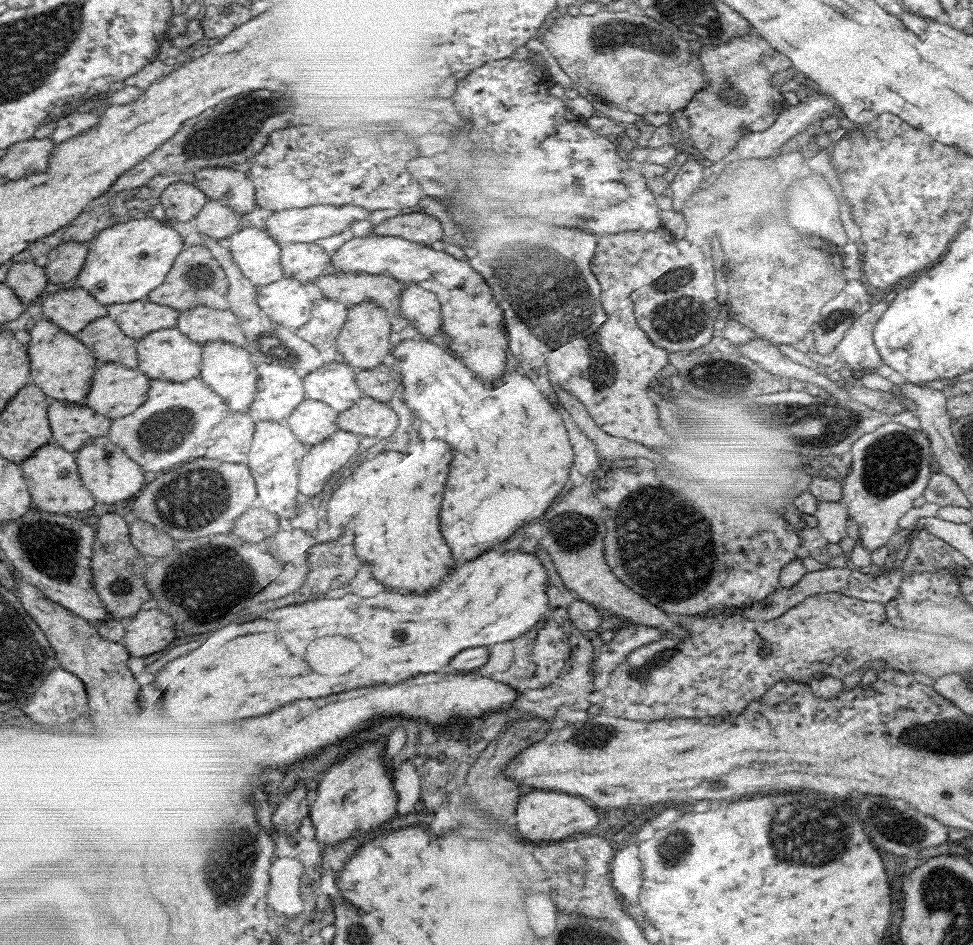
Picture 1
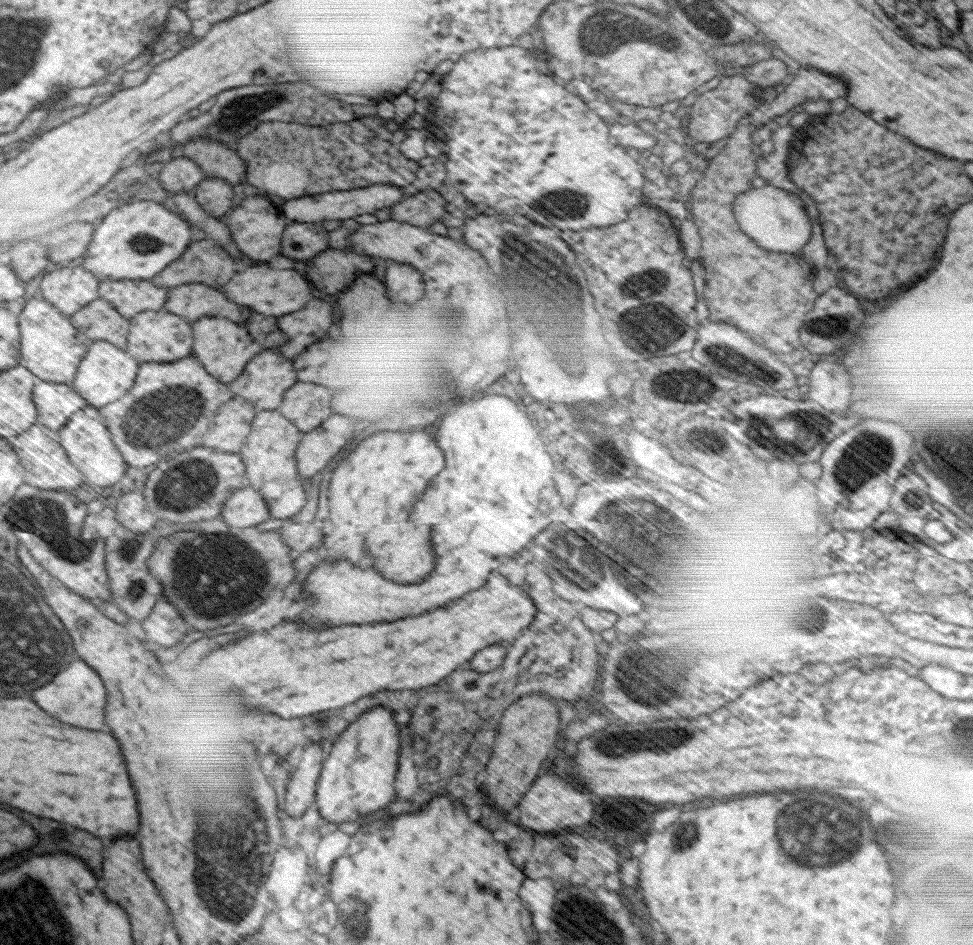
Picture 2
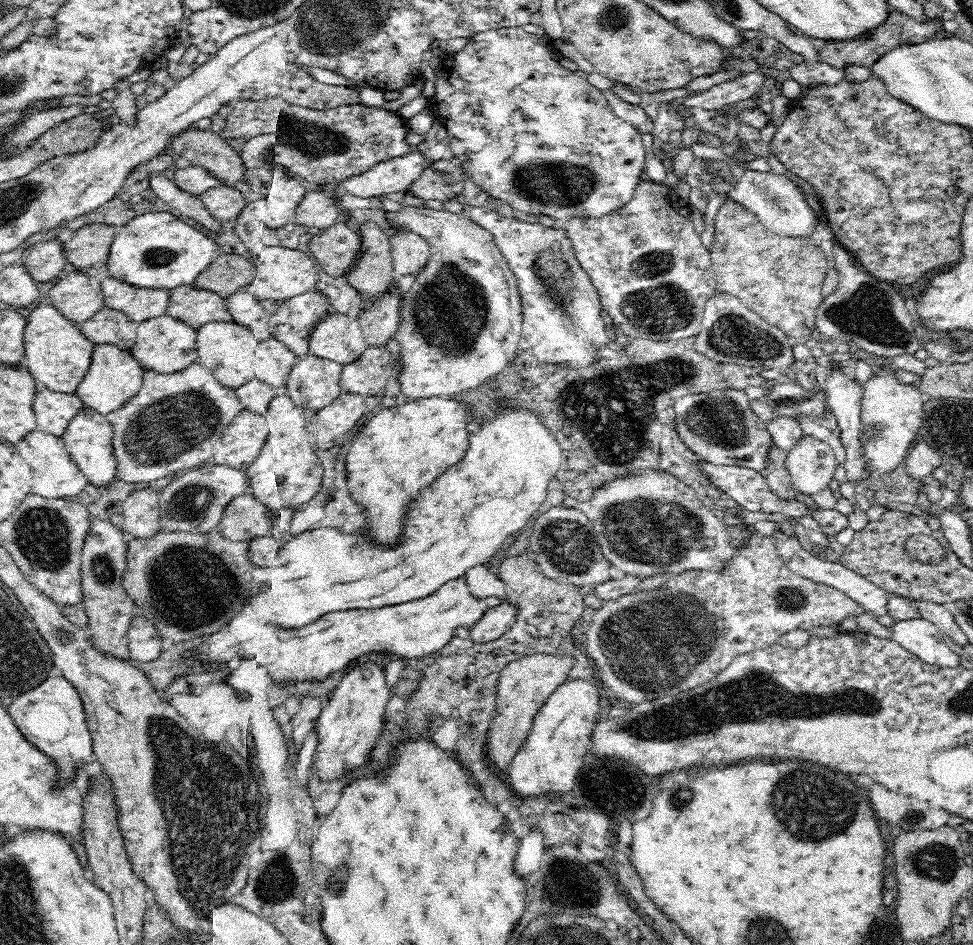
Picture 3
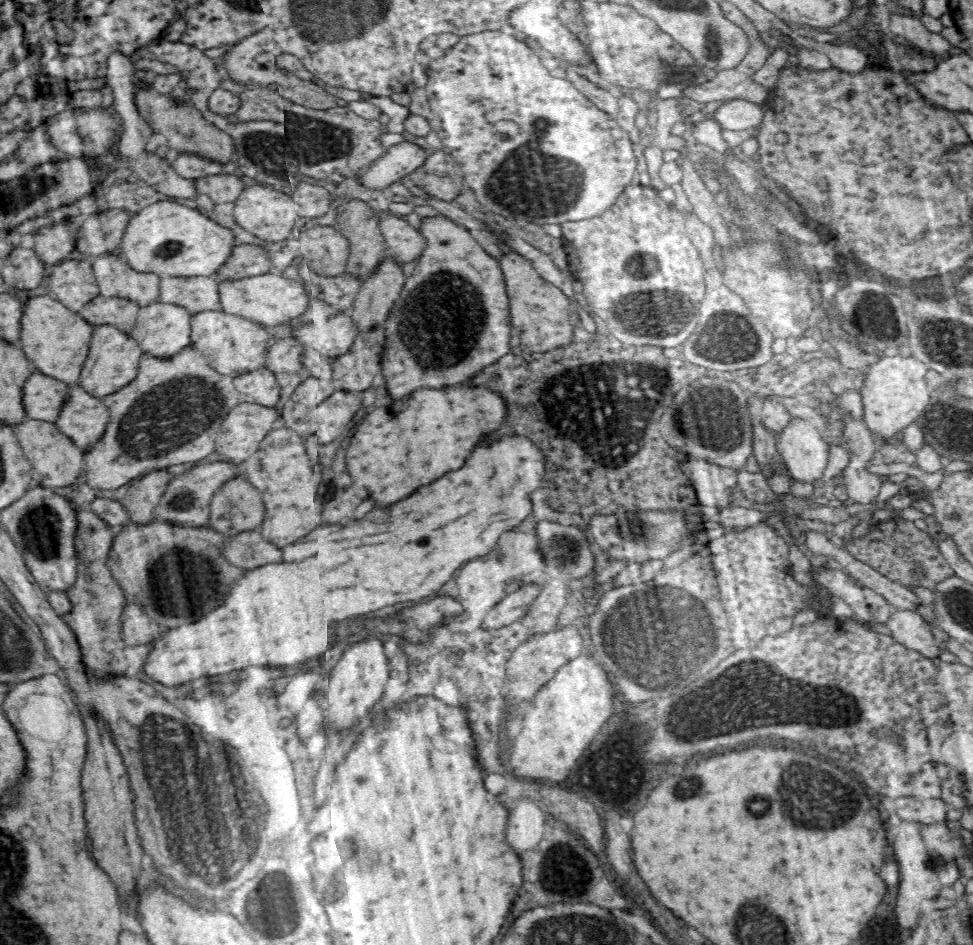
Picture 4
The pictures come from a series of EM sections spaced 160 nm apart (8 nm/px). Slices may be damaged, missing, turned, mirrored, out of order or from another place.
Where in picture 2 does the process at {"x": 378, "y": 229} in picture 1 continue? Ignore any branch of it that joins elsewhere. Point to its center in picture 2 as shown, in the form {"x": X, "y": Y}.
{"x": 427, "y": 207}

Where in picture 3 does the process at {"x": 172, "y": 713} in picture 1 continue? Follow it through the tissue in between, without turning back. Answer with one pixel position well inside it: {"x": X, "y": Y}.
{"x": 417, "y": 629}

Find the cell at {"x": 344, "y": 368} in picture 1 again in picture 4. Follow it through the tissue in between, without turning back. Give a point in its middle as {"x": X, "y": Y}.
{"x": 325, "y": 330}

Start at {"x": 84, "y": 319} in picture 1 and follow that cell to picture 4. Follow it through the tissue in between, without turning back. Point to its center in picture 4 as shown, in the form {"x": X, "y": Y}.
{"x": 73, "y": 283}

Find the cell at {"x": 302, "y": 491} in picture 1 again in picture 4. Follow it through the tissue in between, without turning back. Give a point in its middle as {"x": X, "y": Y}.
{"x": 324, "y": 423}

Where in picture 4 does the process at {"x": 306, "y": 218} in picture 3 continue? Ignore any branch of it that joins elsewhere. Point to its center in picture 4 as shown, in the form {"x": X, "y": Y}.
{"x": 308, "y": 200}

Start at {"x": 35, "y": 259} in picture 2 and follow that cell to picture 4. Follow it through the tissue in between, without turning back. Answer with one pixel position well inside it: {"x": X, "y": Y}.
{"x": 54, "y": 244}

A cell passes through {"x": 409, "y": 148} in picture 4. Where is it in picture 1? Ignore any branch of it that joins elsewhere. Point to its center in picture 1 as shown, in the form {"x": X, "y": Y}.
{"x": 297, "y": 225}

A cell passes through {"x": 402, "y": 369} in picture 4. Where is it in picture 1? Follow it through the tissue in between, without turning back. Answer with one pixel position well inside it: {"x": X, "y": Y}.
{"x": 473, "y": 323}

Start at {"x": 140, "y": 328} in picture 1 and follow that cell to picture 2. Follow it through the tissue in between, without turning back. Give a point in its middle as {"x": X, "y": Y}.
{"x": 129, "y": 297}

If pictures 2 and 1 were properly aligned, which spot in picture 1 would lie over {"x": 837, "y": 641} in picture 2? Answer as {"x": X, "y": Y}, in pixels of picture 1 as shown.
{"x": 835, "y": 632}

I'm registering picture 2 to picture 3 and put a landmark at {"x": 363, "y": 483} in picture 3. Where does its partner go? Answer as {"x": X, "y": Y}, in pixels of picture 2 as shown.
{"x": 349, "y": 500}

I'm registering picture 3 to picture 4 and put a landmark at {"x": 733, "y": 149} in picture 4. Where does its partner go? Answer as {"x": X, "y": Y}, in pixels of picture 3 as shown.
{"x": 736, "y": 145}

